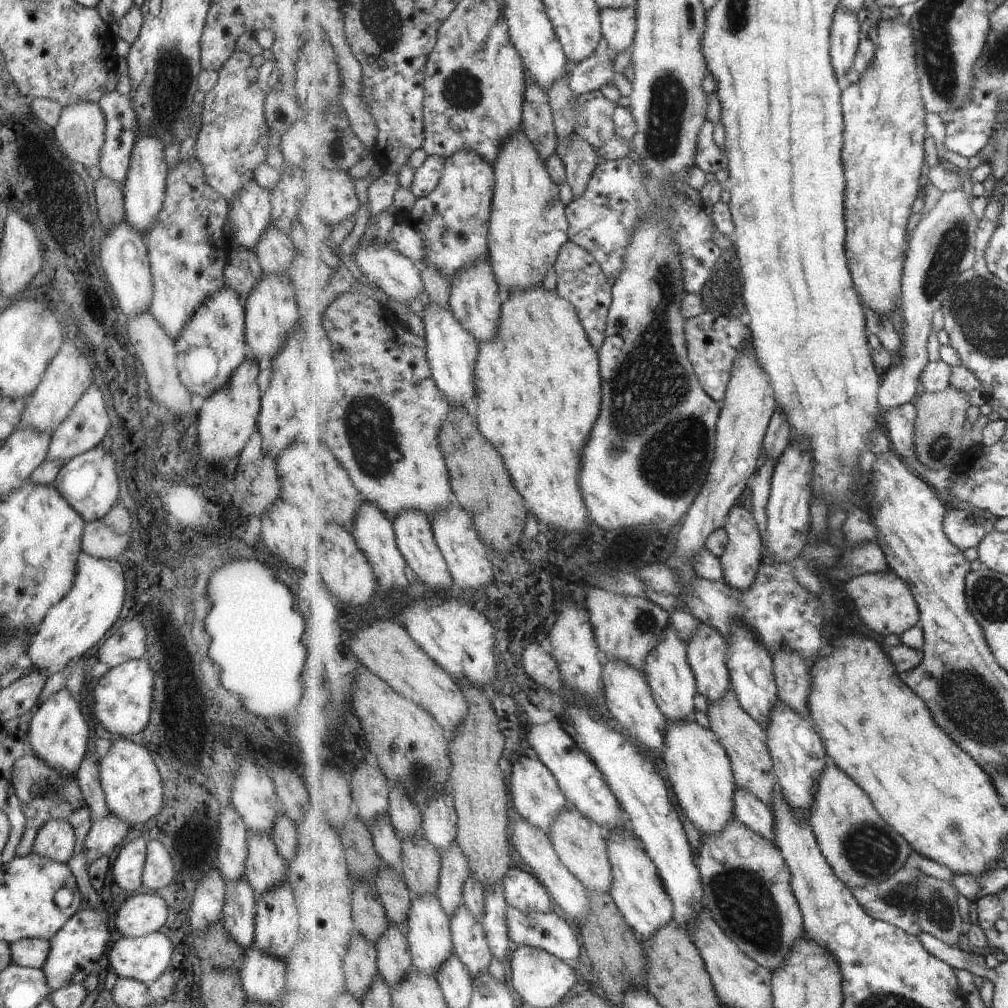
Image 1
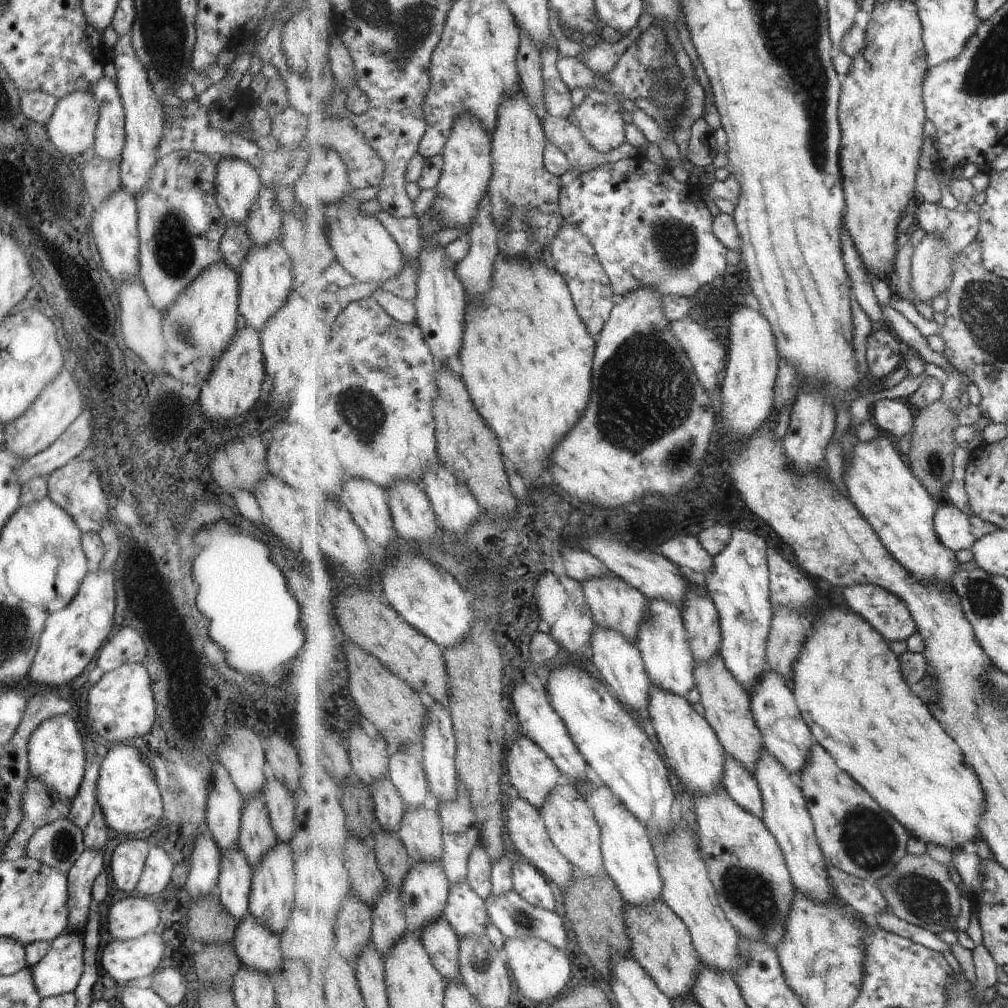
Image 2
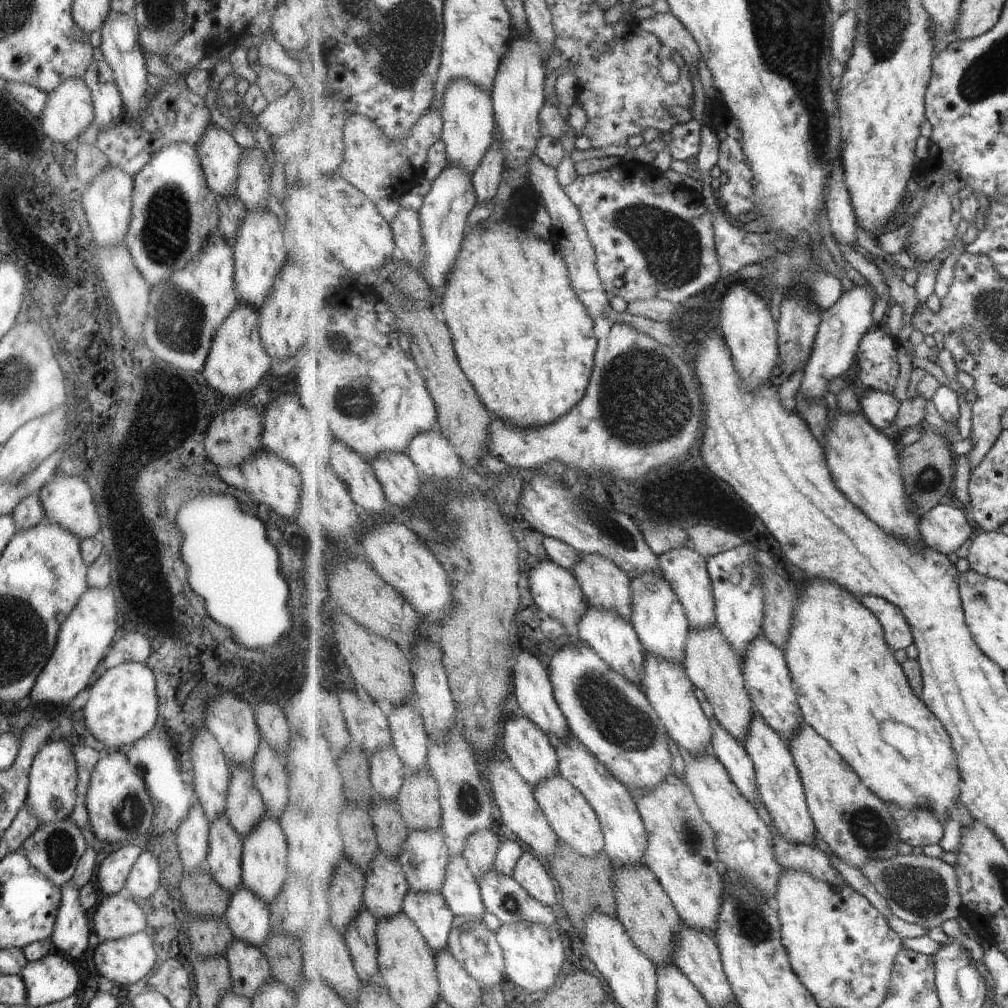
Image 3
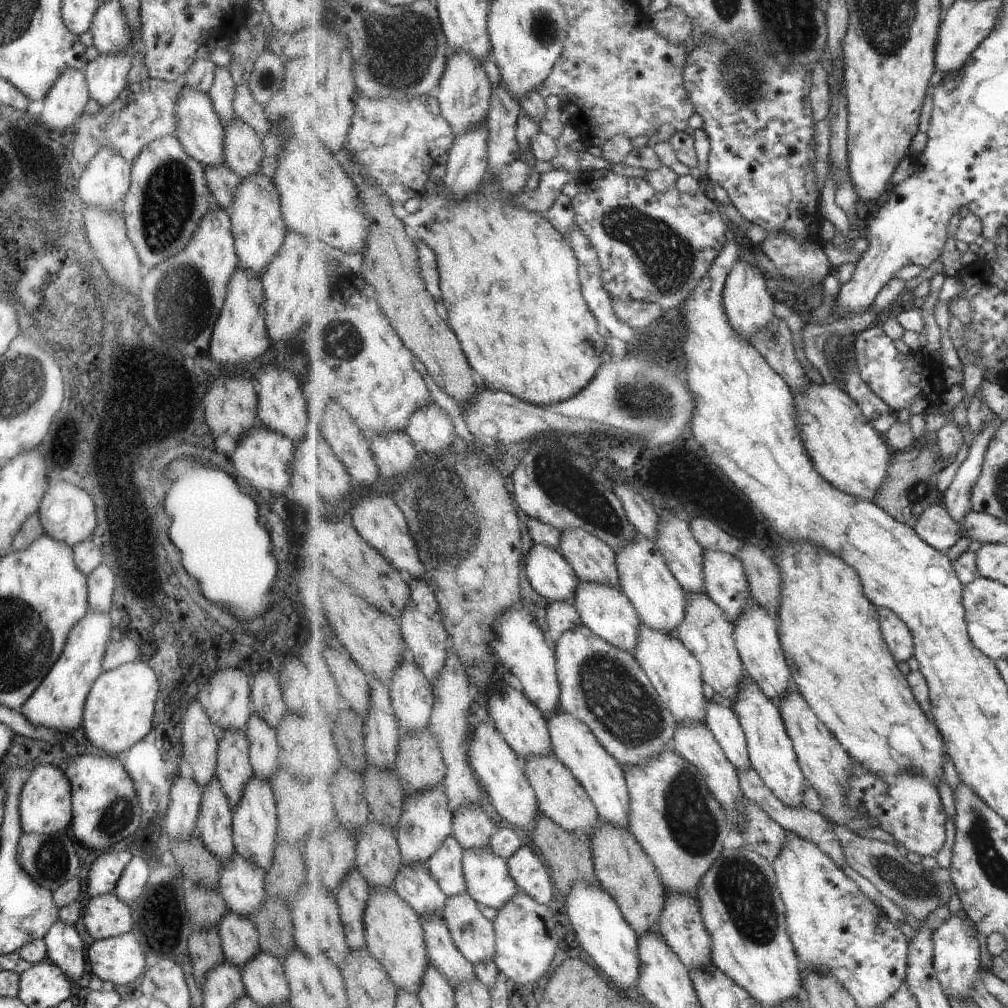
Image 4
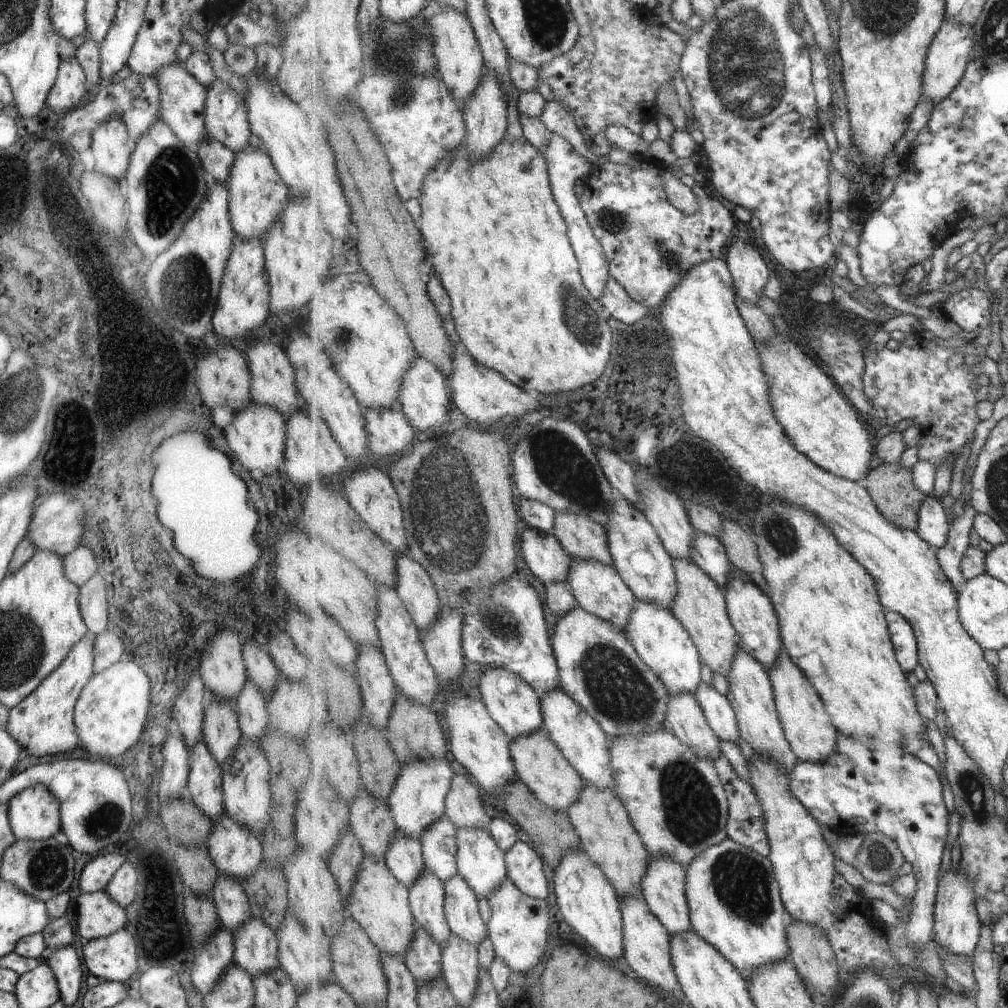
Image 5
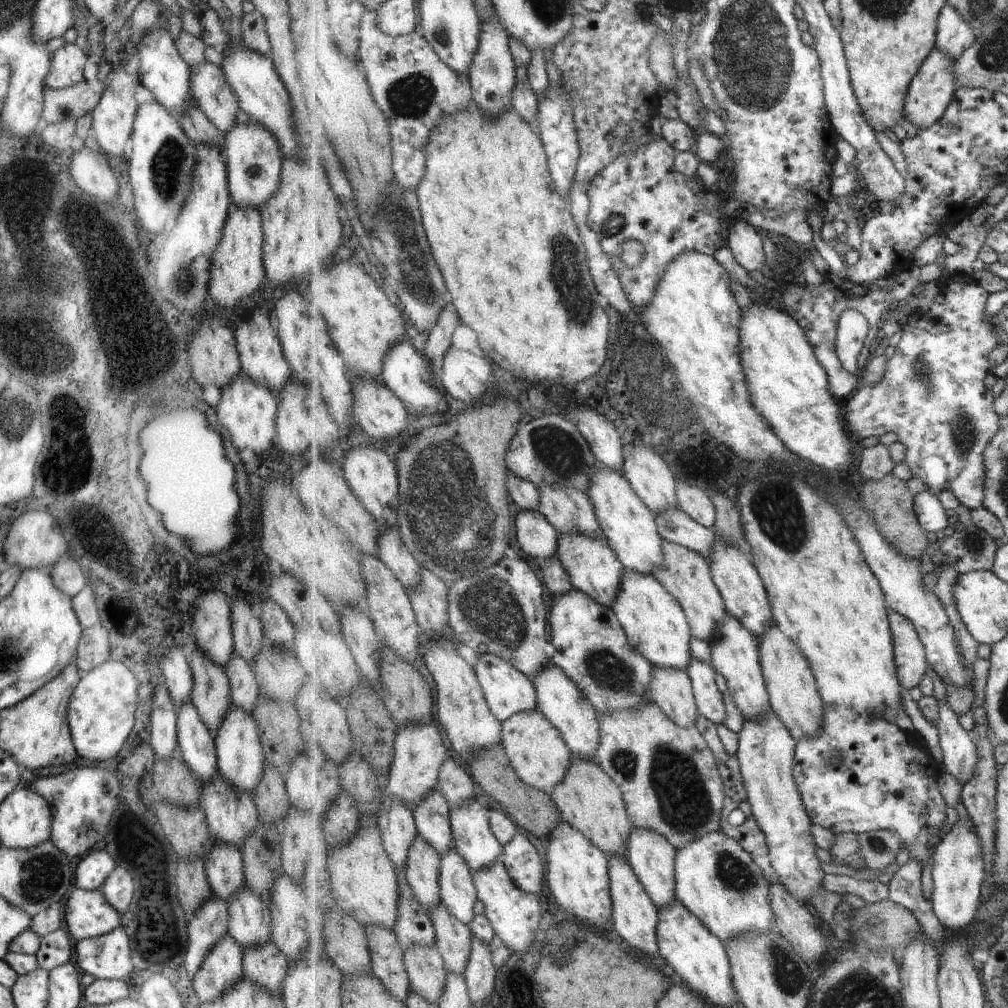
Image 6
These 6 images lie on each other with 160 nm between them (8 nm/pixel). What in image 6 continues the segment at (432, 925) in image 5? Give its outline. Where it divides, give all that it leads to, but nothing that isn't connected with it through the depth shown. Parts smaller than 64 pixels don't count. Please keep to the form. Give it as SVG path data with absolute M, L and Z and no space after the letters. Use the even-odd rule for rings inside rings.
M417 835L409 849L406 866L409 882L427 909L442 902L440 885L441 854L421 835Z

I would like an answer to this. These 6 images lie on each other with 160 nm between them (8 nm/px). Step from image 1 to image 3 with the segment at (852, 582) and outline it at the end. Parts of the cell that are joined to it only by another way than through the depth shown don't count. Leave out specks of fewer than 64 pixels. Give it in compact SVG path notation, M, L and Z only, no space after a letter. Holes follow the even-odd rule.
M864 596L859 600L866 607L869 607L869 610L872 610L873 614L876 614L881 621L884 626L886 641L893 652L907 650L915 642L912 626L898 606L876 596Z

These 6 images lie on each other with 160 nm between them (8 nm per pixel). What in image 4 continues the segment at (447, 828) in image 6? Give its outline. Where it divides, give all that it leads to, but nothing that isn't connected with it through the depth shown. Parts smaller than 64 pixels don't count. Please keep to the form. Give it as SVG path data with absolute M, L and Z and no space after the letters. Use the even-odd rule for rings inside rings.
M451 834L445 839L426 867L448 897L467 893L464 848L455 835Z

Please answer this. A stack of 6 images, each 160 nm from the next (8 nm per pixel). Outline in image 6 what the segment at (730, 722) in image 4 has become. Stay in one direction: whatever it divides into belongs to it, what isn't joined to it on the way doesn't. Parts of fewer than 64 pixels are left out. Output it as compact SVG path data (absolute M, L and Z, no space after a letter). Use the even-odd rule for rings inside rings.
M693 657L686 671L692 678L699 713L716 725L725 722L727 704L723 702L723 693L719 692L715 682L715 668Z

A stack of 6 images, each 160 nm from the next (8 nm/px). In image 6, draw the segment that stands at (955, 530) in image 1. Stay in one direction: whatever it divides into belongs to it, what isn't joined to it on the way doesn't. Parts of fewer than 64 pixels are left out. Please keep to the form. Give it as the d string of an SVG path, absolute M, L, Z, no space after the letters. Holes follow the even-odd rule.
M923 491L915 497L916 513L920 519L921 526L928 532L941 532L949 524L946 508L932 492Z

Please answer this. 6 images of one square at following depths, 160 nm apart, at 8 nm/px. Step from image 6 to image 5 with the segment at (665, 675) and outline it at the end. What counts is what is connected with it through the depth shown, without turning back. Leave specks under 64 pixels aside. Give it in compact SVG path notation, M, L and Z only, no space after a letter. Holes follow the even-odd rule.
M693 693L669 695L667 706L666 719L668 720L669 730L676 734L681 742L690 746L691 749L695 749L705 758L711 759L715 764L716 758L722 755L722 750L719 748L720 738L708 723L708 718L705 716L700 703L697 702L696 695Z

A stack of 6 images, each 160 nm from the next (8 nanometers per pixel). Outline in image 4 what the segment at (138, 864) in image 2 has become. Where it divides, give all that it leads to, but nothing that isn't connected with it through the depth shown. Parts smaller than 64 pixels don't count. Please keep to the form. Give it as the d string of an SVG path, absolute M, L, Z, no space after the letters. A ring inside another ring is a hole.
M128 850L105 852L97 857L90 864L90 871L87 873L87 888L85 888L84 898L111 893L115 881L131 857L132 854Z

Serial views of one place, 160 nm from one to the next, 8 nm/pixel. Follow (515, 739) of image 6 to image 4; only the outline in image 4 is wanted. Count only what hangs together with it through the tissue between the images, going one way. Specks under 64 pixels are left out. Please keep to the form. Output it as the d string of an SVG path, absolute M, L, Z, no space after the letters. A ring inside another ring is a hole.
M554 752L548 755L537 755L526 758L523 763L525 774L536 791L540 802L539 812L552 818L569 831L583 831L589 836L592 830L600 825L602 818L597 810L596 803L589 796L588 790L579 782L579 779L565 766Z

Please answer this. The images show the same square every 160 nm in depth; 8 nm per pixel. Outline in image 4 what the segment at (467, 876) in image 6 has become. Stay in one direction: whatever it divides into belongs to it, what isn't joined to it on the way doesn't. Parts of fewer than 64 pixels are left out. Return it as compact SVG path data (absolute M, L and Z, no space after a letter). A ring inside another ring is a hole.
M463 893L447 897L444 917L457 948L473 964L493 959L496 953L494 922L483 916L477 901Z

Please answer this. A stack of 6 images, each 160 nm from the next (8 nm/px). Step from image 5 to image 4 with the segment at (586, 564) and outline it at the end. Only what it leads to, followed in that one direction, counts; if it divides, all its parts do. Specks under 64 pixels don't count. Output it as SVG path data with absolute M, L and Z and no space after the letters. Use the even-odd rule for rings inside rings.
M580 581L572 602L579 611L582 623L588 626L592 633L635 656L640 641L640 626L643 622L636 606L633 606L633 601L624 591L603 583Z

